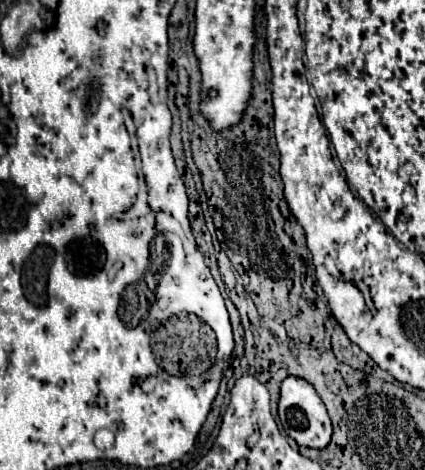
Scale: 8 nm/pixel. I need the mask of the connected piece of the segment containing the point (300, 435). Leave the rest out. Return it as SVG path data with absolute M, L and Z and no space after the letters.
M287 376L281 382L281 398L279 398L279 420L285 432L299 444L309 448L325 448L331 440L331 420L327 408L315 388L297 376Z

